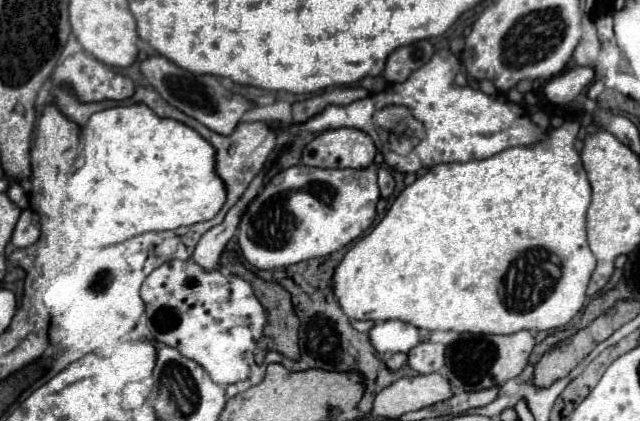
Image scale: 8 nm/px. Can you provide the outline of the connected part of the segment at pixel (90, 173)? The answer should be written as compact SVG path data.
M117 106L93 114L85 124L81 140L85 164L71 174L63 208L63 240L73 252L79 250L79 244L89 248L113 246L145 232L175 230L211 220L225 204L225 186L213 174L213 146L195 130L189 130L189 126L171 118L159 118L147 106Z

